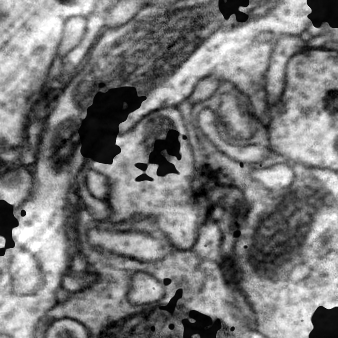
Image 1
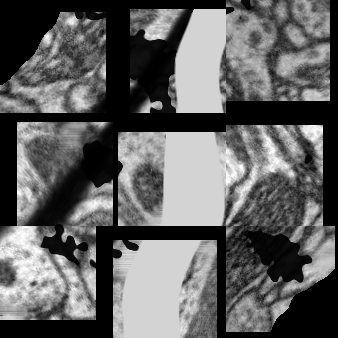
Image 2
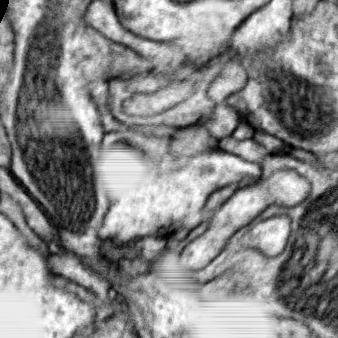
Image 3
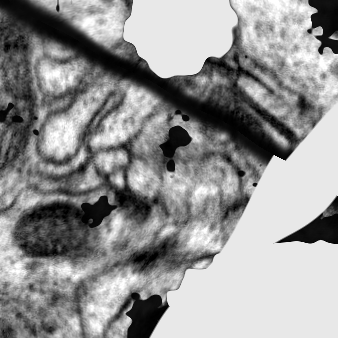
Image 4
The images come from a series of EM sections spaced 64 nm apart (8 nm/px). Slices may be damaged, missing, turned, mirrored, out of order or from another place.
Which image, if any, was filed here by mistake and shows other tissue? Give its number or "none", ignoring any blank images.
none

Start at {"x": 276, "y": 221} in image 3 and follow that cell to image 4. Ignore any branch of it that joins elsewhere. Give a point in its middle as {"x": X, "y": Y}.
{"x": 55, "y": 78}

